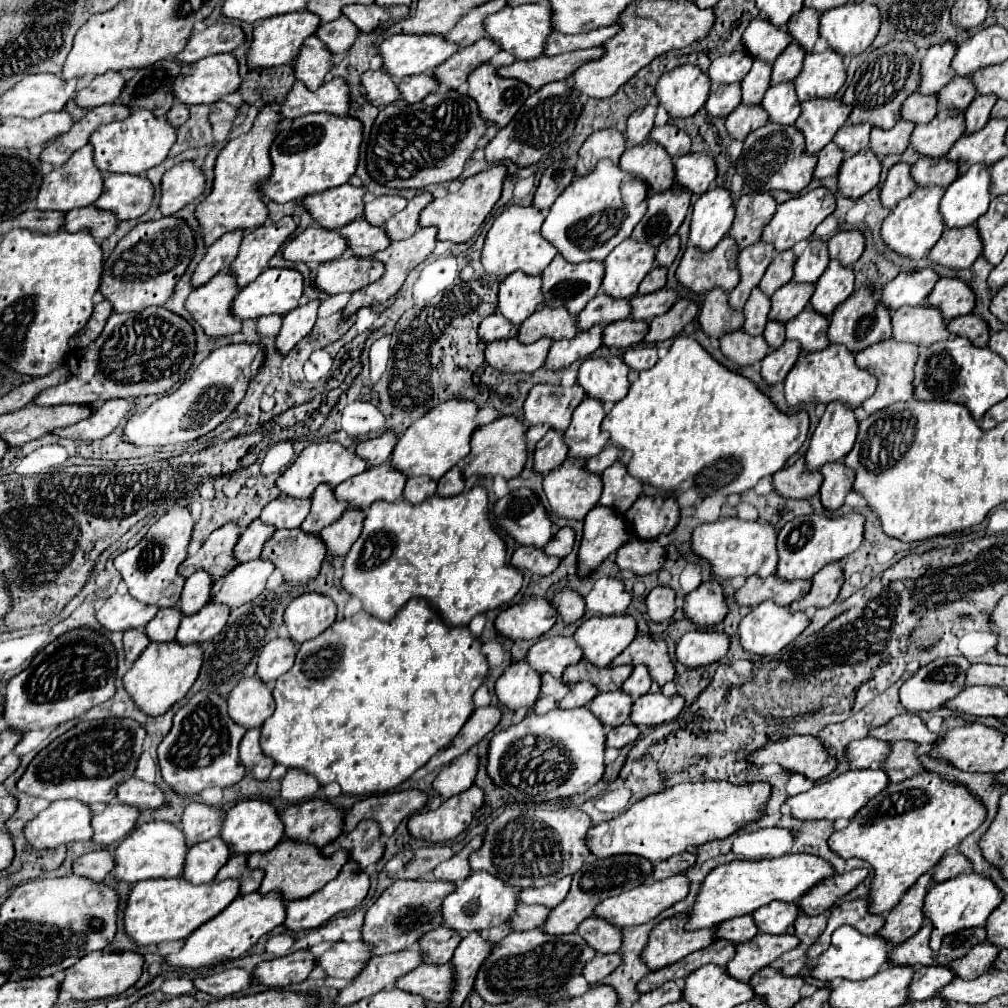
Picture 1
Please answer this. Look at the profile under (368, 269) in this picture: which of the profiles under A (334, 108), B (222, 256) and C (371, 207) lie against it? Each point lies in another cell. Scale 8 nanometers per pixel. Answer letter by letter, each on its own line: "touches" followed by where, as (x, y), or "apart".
A: apart
B: apart
C: apart

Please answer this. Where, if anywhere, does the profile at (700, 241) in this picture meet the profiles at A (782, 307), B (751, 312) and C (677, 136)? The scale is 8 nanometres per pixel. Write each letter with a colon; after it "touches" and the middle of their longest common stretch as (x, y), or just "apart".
A: apart
B: apart
C: apart

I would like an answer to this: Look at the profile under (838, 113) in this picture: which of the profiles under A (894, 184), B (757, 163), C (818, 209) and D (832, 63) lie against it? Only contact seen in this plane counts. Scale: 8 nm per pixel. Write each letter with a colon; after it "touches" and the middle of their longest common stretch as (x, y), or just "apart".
A: apart
B: touches (804, 140)
C: apart
D: touches (816, 98)

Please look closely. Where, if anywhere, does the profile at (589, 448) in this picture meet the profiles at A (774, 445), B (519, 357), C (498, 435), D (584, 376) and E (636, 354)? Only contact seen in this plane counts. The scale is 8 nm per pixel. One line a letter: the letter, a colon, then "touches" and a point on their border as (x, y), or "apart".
A: touches (603, 429)
B: apart
C: apart
D: touches (595, 399)
E: apart

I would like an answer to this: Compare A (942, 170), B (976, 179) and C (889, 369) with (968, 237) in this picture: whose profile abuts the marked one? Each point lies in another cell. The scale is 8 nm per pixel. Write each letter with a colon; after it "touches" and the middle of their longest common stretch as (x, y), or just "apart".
A: apart
B: touches (960, 227)
C: apart

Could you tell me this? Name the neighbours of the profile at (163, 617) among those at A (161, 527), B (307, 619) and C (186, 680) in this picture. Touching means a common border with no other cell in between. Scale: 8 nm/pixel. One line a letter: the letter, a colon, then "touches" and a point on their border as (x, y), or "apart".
A: touches (168, 607)
B: apart
C: touches (156, 641)

